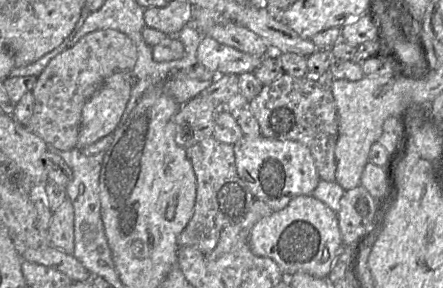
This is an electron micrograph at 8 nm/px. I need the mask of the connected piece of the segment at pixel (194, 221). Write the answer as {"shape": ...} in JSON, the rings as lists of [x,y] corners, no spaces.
{"shape":[[[208,137],[185,149],[196,176],[196,198],[193,215],[178,237],[178,246],[193,246],[209,253],[225,227],[243,220],[255,197],[237,174],[233,145]]]}

